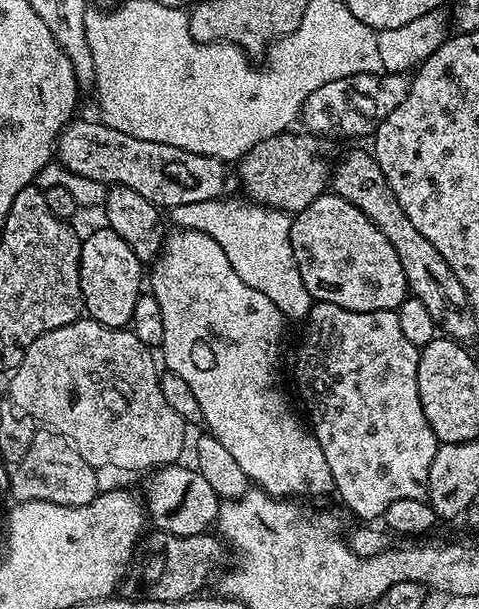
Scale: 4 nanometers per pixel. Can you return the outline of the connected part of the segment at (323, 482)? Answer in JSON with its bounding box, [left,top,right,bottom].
[149,228,335,500]

